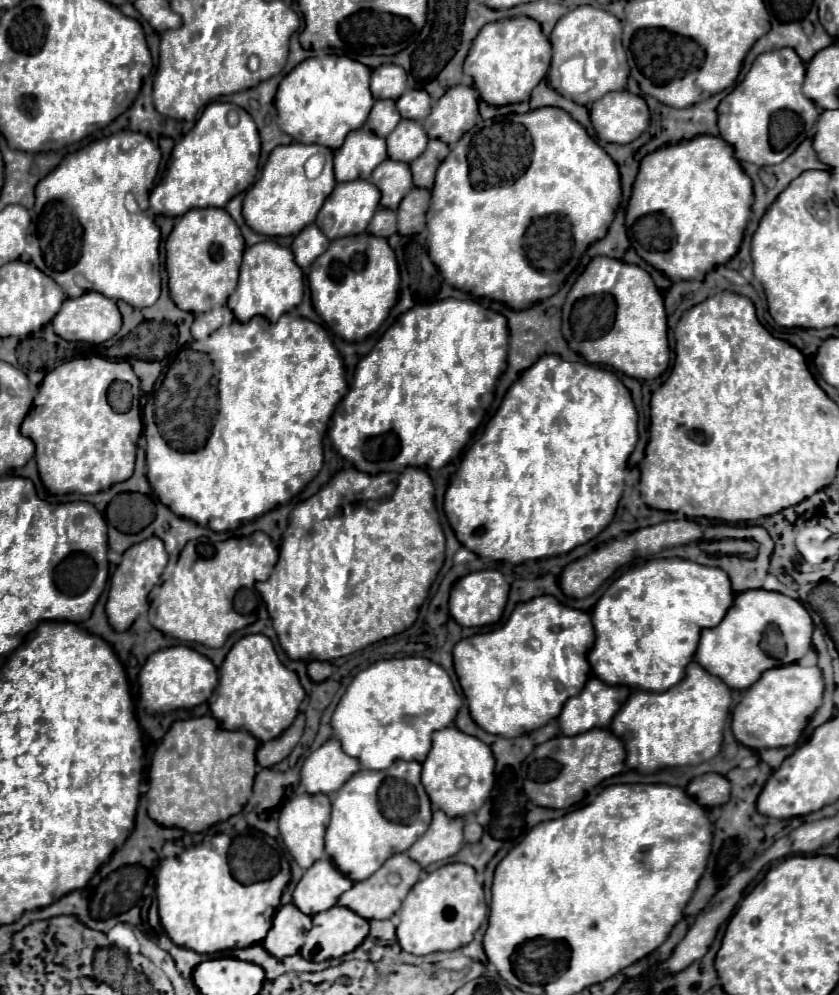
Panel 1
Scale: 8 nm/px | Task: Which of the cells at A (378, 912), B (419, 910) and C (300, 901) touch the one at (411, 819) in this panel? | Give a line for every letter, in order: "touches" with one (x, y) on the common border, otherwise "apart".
A: touches (374, 871)
B: apart
C: touches (338, 869)

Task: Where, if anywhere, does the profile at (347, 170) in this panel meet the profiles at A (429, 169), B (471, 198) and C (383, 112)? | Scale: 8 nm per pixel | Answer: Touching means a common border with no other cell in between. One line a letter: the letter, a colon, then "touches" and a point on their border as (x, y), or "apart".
A: apart
B: apart
C: touches (373, 132)

